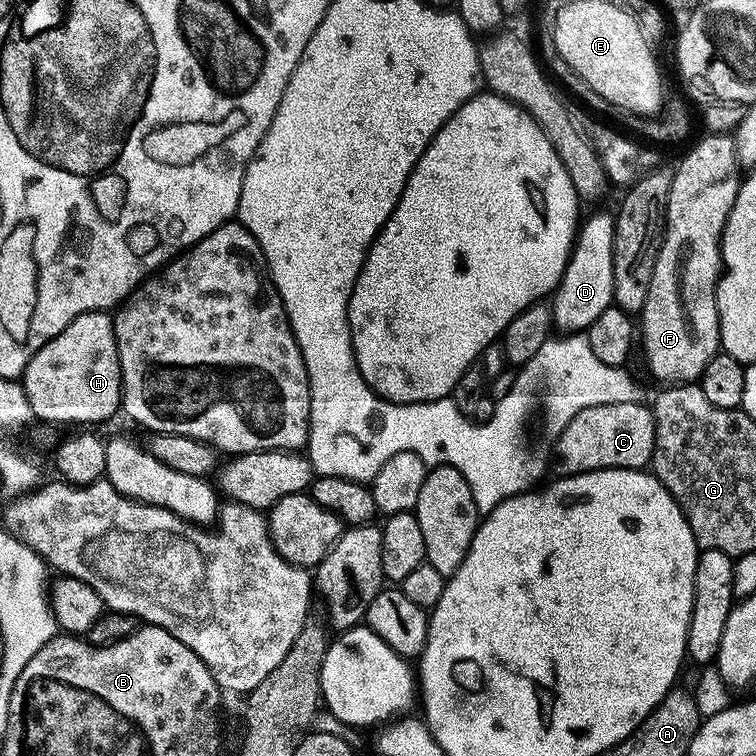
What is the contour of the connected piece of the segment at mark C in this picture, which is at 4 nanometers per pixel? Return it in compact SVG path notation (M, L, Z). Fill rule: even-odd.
M647 403L607 404L582 410L561 436L555 437L556 468L561 477L630 468L644 470L652 463L656 445L656 414Z

